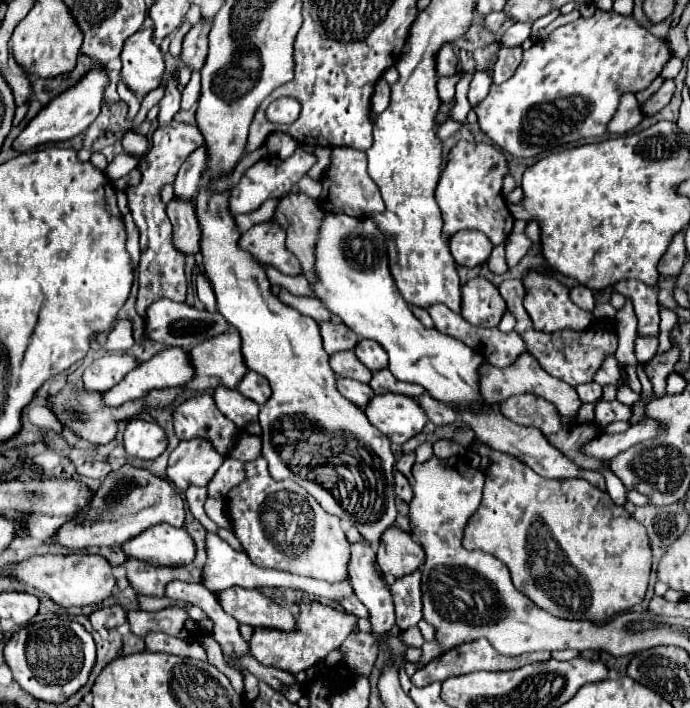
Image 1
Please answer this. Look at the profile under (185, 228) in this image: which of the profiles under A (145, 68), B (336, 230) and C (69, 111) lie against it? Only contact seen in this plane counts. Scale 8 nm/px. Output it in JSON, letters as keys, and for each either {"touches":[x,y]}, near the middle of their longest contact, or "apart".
{"A":"apart","B":"apart","C":"apart"}

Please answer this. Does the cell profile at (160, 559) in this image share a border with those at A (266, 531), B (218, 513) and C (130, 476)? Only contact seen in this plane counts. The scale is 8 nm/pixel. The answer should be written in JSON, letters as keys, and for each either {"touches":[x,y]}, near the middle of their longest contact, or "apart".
{"A":"apart","B":"apart","C":{"touches":[153,525]}}

